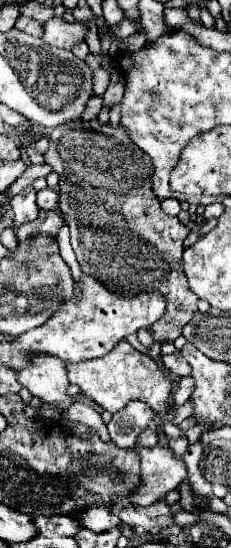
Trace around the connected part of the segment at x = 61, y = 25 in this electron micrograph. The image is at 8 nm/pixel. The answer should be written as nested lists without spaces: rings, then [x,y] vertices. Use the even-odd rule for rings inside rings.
[[[51,18],[45,24],[45,34],[43,40],[55,48],[65,48],[71,50],[75,44],[85,42],[85,36],[89,32],[87,22],[75,20],[75,22],[67,22],[63,18]]]

